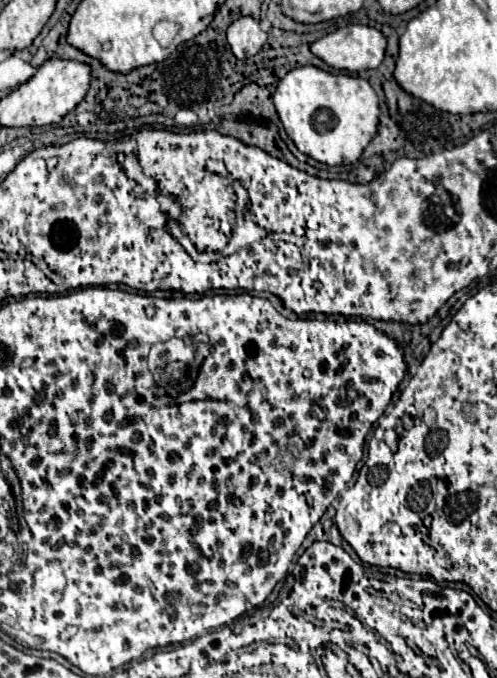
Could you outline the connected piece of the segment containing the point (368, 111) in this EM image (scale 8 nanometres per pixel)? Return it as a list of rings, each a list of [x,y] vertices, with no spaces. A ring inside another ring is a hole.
[[[313,65],[291,69],[273,95],[279,119],[297,149],[327,165],[349,165],[359,159],[377,133],[379,101],[367,79],[333,75]]]

